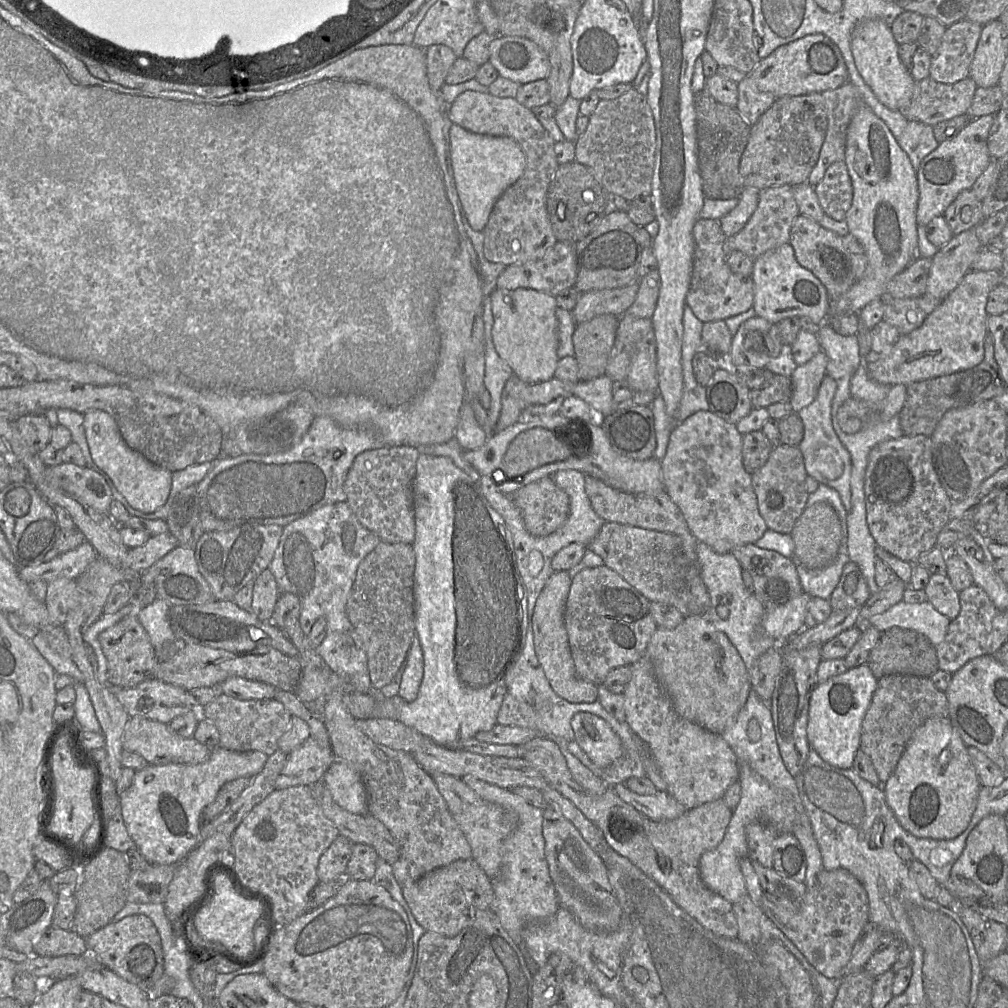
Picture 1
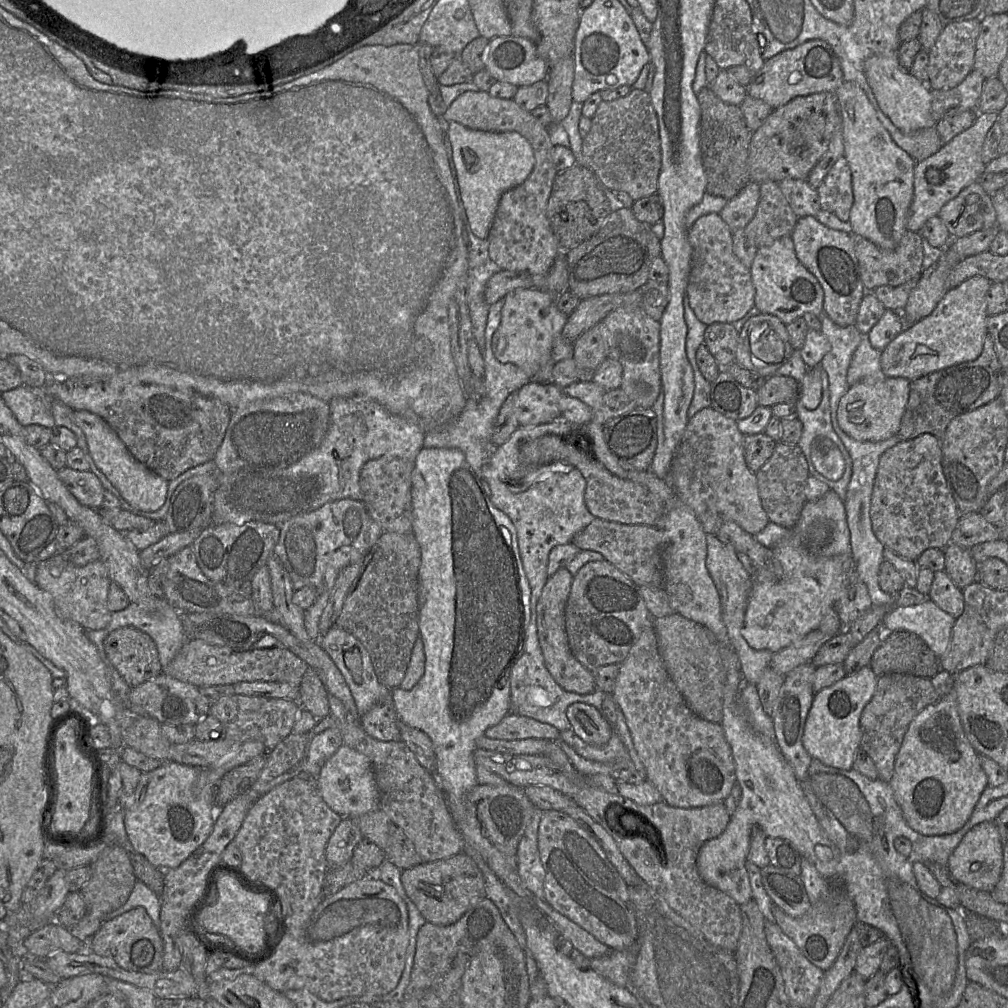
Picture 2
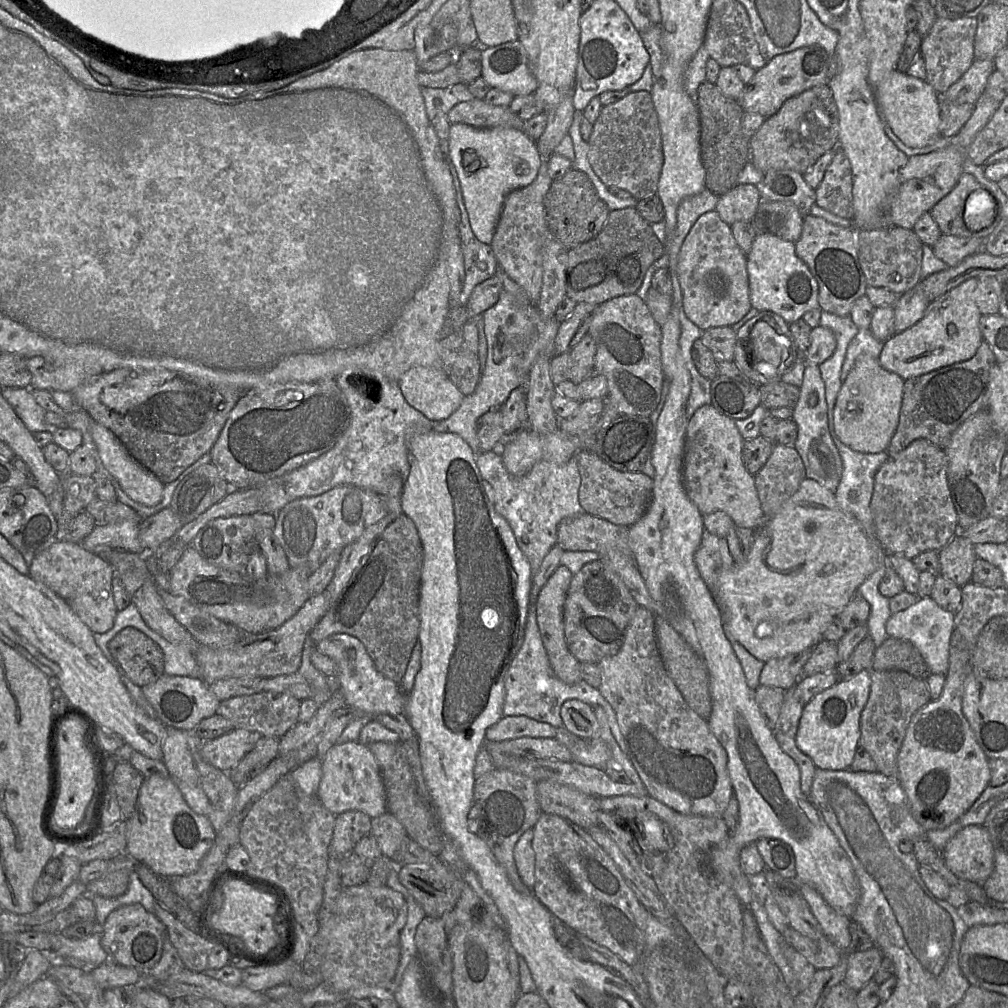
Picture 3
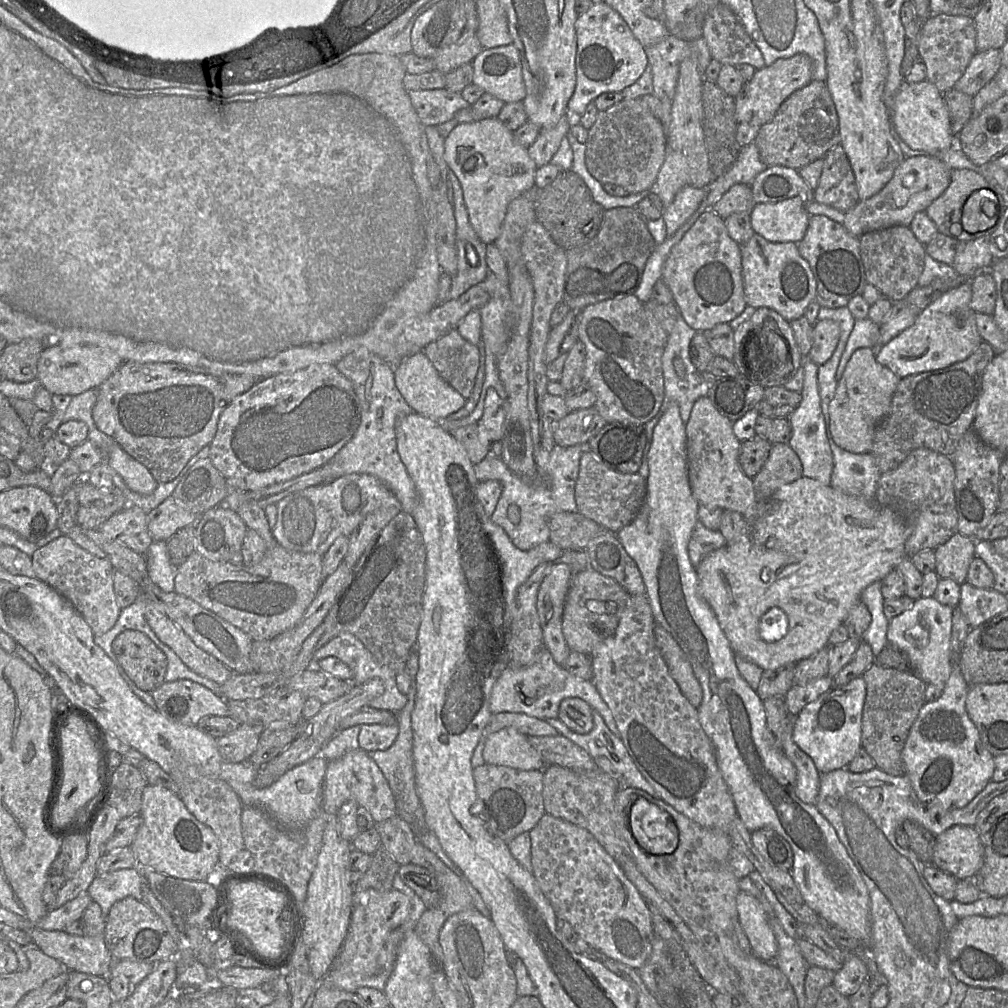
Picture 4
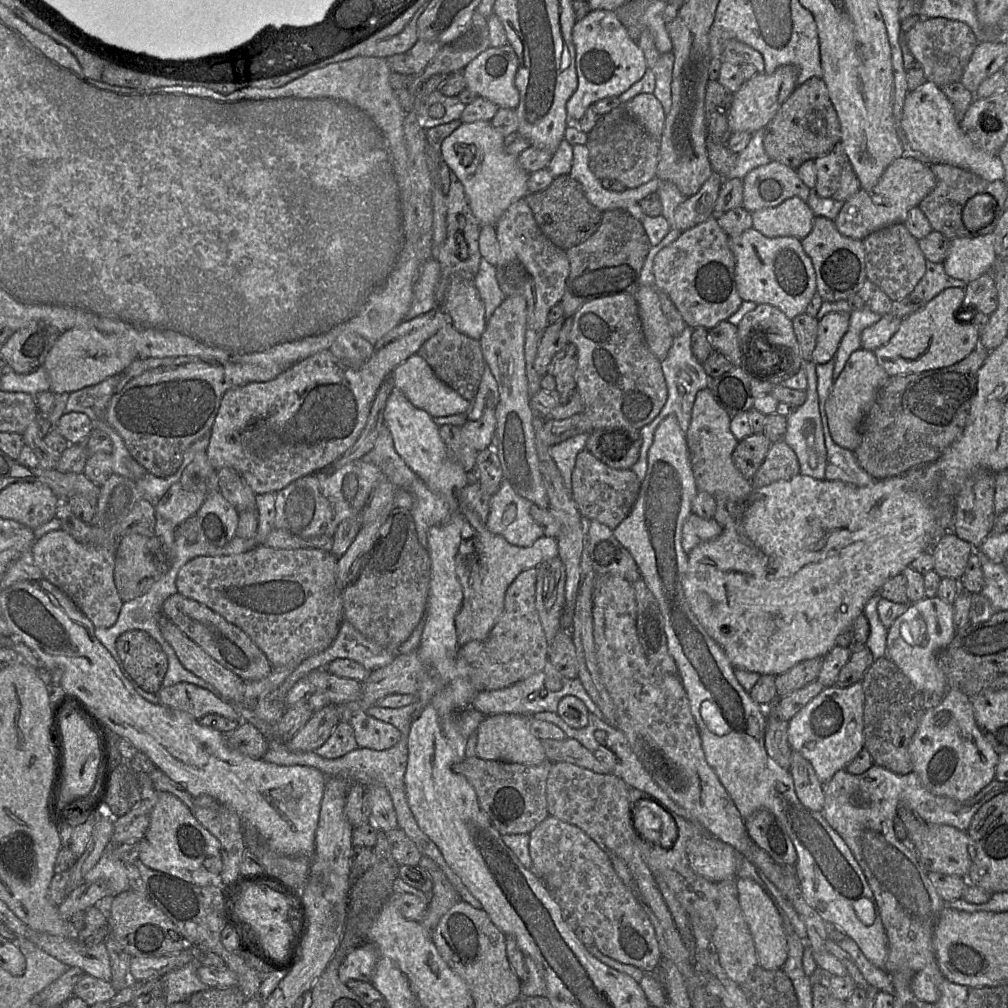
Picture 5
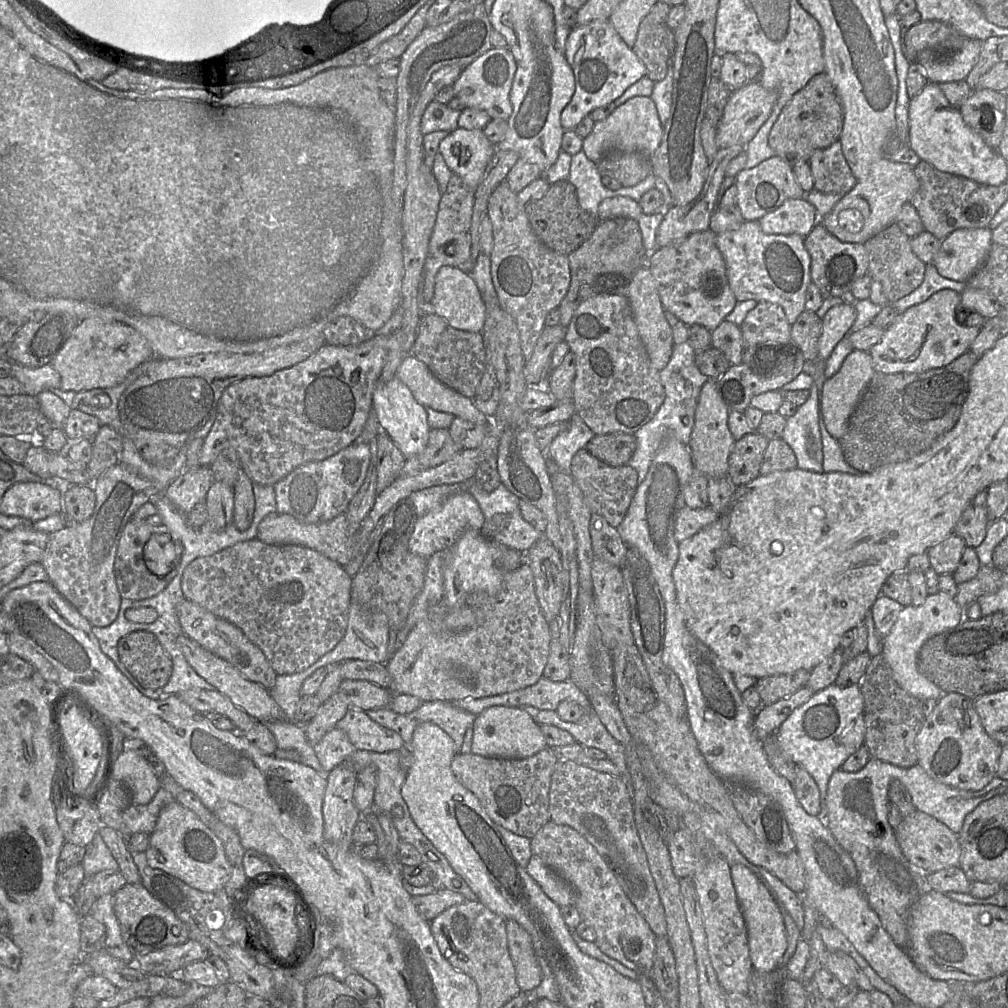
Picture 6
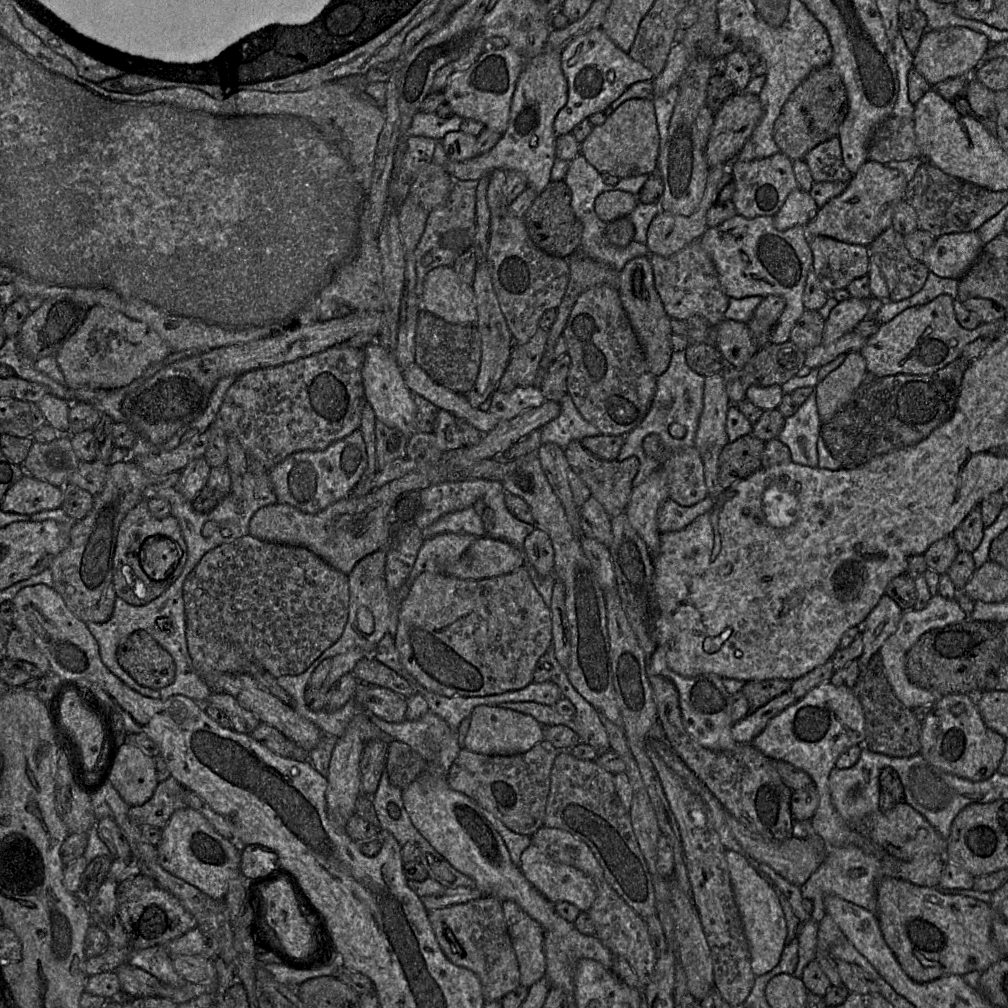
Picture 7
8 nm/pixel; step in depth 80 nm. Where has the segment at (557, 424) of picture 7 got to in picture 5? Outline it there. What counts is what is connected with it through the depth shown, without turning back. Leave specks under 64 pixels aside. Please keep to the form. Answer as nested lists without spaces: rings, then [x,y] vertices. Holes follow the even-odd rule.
[[[589,433],[573,436],[561,443],[549,447],[549,453],[559,469],[565,487],[572,490],[572,473],[576,464],[576,457],[586,449]]]

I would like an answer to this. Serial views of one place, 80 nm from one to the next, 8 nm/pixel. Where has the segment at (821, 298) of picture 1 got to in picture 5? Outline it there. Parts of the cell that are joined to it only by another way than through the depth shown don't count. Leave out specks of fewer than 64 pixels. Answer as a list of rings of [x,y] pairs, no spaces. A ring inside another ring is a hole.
[[[751,227],[740,235],[730,237],[729,246],[735,258],[737,292],[743,301],[770,304],[791,320],[805,313],[816,293],[816,275],[801,240],[789,236],[769,238]]]

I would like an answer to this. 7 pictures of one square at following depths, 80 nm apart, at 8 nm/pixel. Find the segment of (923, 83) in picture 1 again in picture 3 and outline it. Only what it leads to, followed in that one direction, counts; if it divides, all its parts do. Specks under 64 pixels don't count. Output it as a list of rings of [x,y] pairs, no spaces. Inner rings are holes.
[[[973,60],[970,68],[963,76],[944,93],[939,95],[942,100],[953,103],[975,104],[983,94],[989,76],[995,70],[994,60]]]

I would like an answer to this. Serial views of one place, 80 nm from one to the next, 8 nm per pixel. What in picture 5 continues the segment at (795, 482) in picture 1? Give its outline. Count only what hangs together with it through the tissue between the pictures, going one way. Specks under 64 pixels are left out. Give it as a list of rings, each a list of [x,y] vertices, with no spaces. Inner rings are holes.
[[[784,441],[771,444],[751,483],[754,489],[767,486],[779,480],[788,480],[800,473],[797,455]]]

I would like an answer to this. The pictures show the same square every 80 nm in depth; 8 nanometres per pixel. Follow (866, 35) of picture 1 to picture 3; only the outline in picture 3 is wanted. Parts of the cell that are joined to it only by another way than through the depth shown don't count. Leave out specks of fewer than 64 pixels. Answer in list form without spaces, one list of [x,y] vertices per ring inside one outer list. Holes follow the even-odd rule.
[[[893,70],[875,89],[875,99],[885,122],[906,146],[924,147],[941,136],[939,94],[925,80]]]

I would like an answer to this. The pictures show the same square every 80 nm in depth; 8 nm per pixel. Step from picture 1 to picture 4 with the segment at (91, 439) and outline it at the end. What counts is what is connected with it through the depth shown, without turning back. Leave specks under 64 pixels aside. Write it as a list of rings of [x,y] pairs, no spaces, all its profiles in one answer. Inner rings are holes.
[[[114,443],[107,457],[107,463],[123,478],[127,487],[139,494],[150,495],[158,482],[149,470]]]

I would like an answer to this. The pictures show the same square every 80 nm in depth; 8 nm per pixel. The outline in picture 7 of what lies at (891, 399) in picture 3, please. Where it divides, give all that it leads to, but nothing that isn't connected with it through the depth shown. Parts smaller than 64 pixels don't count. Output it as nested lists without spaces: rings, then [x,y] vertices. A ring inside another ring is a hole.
[[[860,352],[847,353],[842,364],[815,386],[816,406],[821,423],[828,422],[851,399],[867,373]]]

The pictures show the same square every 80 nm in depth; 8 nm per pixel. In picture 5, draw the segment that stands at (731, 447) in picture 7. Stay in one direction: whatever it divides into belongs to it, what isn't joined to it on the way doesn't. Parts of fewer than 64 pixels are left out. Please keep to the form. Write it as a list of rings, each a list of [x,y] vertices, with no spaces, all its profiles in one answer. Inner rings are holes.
[[[752,433],[739,440],[732,459],[740,473],[751,480],[764,461],[772,442],[763,433]]]

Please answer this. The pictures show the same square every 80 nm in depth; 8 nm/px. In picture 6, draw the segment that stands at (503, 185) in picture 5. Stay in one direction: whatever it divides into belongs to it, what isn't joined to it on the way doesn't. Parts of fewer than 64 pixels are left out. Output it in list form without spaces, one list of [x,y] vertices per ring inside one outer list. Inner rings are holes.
[[[458,127],[442,139],[439,151],[450,170],[460,176],[466,186],[475,192],[485,175],[487,166],[495,155],[495,145],[485,136],[483,129],[464,129]]]

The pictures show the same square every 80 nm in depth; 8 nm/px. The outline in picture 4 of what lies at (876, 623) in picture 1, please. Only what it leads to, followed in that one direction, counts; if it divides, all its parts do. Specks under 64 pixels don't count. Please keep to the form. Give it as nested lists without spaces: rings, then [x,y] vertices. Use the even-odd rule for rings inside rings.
[[[934,597],[914,600],[909,610],[895,616],[888,623],[888,643],[901,650],[908,658],[912,672],[926,684],[944,686],[952,670],[951,633],[953,609]]]

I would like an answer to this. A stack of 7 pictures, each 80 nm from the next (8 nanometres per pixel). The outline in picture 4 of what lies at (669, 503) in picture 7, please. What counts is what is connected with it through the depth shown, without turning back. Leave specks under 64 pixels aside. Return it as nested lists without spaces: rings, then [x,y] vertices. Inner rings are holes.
[[[698,520],[688,543],[688,555],[692,565],[697,567],[706,555],[726,544],[720,530],[710,530]]]

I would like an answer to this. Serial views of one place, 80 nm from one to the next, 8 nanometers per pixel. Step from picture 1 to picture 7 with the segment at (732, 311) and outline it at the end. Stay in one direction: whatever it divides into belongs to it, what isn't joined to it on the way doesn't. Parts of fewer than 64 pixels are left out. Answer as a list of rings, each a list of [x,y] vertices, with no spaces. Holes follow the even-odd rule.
[[[699,240],[677,253],[663,257],[657,254],[649,255],[653,269],[654,285],[664,310],[670,318],[686,320],[691,316],[704,317],[711,326],[717,326],[724,318],[729,297],[723,291],[715,265],[710,255]]]

